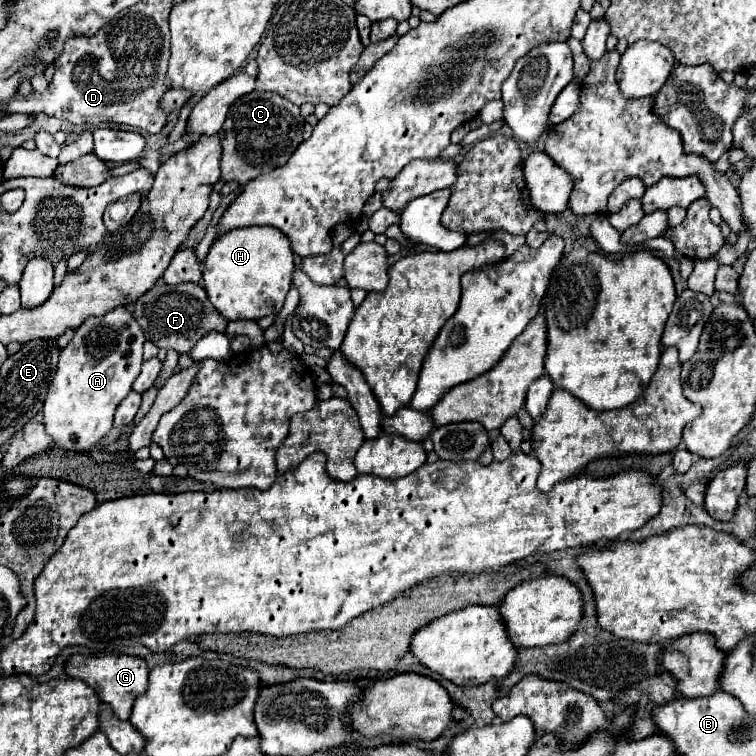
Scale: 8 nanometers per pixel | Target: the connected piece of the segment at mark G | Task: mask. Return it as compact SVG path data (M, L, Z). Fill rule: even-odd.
M72 655L66 661L66 675L74 679L86 681L98 695L98 699L112 707L118 719L128 719L132 711L134 699L146 691L148 687L148 667L146 661L140 657L130 655L100 655L100 657L86 657L86 655Z

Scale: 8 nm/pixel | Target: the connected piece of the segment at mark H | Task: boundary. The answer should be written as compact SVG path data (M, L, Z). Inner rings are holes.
M246 227L246 229L232 229L222 233L210 247L204 263L202 263L202 287L208 293L212 305L224 315L228 321L236 319L254 319L258 321L264 315L280 313L286 293L292 285L294 273L294 253L284 233L276 231L274 227Z

